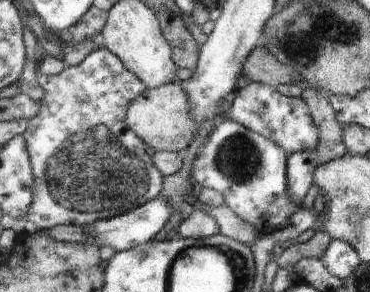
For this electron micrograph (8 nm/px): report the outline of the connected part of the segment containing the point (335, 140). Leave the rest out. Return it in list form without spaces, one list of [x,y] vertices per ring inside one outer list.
[[[313,87],[304,90],[301,98],[306,101],[312,119],[320,131],[320,146],[316,151],[318,163],[323,164],[346,154],[347,149],[342,141],[344,128],[337,120],[328,95]]]

